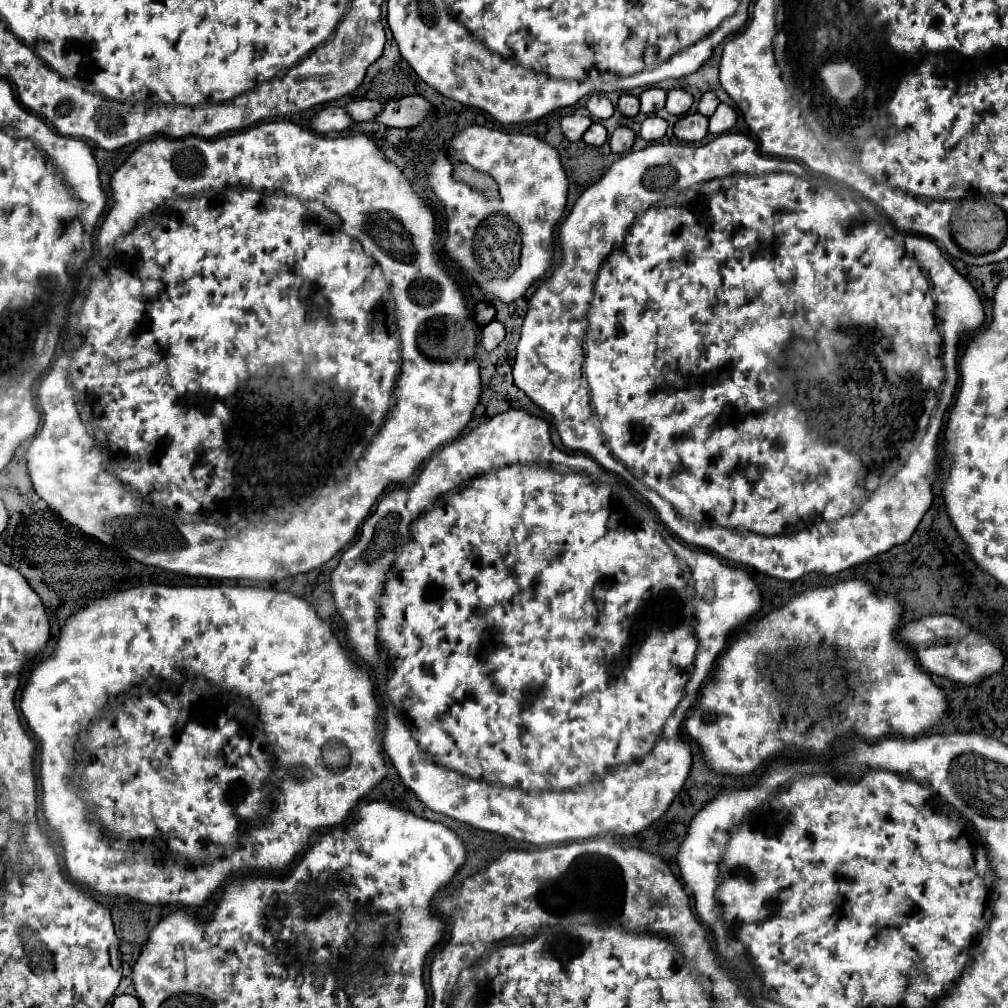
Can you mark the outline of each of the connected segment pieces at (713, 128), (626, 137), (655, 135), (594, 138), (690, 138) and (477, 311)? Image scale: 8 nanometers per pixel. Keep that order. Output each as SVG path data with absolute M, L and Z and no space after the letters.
M720 104L716 112L710 116L710 132L722 134L730 130L736 124L736 120L738 120L738 114L734 112L734 108L730 108L728 104Z
M616 128L614 132L612 132L612 136L610 136L610 148L612 148L612 152L616 152L616 154L624 154L624 152L628 152L630 148L632 148L632 144L634 144L634 132L630 130L630 128Z
M648 116L644 122L642 122L642 130L640 130L640 136L648 142L654 142L654 140L660 140L664 134L666 134L666 120L664 118L658 118L658 116Z
M594 122L594 124L584 132L582 140L584 140L586 144L590 144L590 146L602 146L602 144L606 142L606 128L604 128L602 124Z
M698 112L686 114L676 122L674 134L678 140L684 140L684 142L700 142L708 134L708 118Z
M482 302L482 304L478 304L478 306L474 308L474 320L476 320L480 326L486 326L488 322L492 322L494 316L496 316L496 308L494 308L492 304Z

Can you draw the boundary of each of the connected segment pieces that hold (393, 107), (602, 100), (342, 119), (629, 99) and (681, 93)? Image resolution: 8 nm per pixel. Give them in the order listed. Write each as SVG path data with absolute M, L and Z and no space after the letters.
M406 96L400 100L388 100L376 114L376 122L388 128L410 128L420 124L430 112L430 102L422 96Z
M592 94L586 106L588 106L590 114L592 114L594 118L600 118L600 120L610 118L610 116L612 116L612 112L614 112L612 102L610 102L604 94Z
M322 108L312 120L310 120L310 126L314 132L342 132L346 130L348 126L352 124L350 116L346 114L344 108Z
M622 94L620 100L618 100L618 110L624 114L624 116L636 116L640 112L640 100L636 96L630 96L630 94Z
M670 90L668 92L668 100L666 100L666 110L670 114L682 116L688 112L688 108L692 106L692 96L686 90Z

